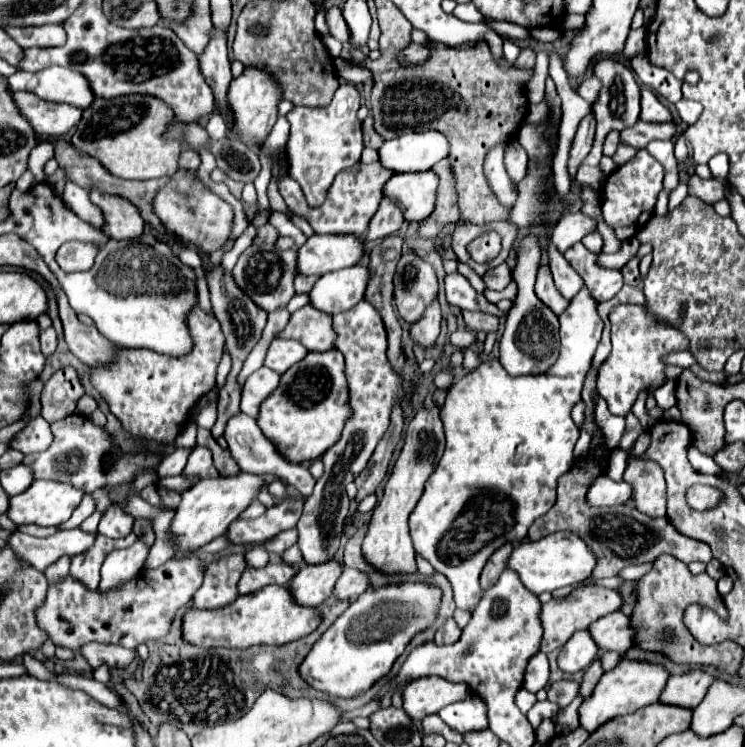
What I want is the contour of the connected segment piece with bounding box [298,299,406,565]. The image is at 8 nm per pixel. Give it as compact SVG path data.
M362 299L358 305L354 305L350 311L346 313L338 313L334 315L332 319L332 325L334 325L334 333L336 333L336 349L344 355L344 361L346 361L346 381L348 381L348 403L350 403L350 409L352 409L352 415L346 419L346 425L344 425L344 431L338 439L338 443L334 443L330 447L330 451L326 451L322 455L322 461L324 461L324 475L316 481L316 487L314 487L314 493L306 499L306 505L304 505L304 513L302 513L302 519L298 521L298 533L300 533L300 539L298 539L298 547L302 551L302 557L308 565L318 565L318 563L326 563L330 559L334 559L336 551L340 549L340 539L344 535L344 519L348 515L348 509L350 509L350 499L346 495L346 483L354 481L354 477L366 467L368 459L372 457L378 441L382 439L382 435L386 433L388 425L390 425L390 413L394 407L402 405L404 399L406 399L406 393L402 389L402 381L398 379L398 373L394 371L392 363L388 361L386 357L386 349L388 349L388 335L386 335L386 327L384 327L384 321L380 317L380 313L376 311L374 305L366 303L366 299Z

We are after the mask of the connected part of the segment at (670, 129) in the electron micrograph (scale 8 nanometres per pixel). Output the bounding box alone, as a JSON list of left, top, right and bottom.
[620,121,676,149]

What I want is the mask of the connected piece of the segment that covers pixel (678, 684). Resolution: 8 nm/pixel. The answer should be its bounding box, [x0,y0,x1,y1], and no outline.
[660,669,714,709]

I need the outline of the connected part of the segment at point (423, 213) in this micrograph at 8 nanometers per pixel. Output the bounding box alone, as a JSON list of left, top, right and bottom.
[382,171,438,221]

